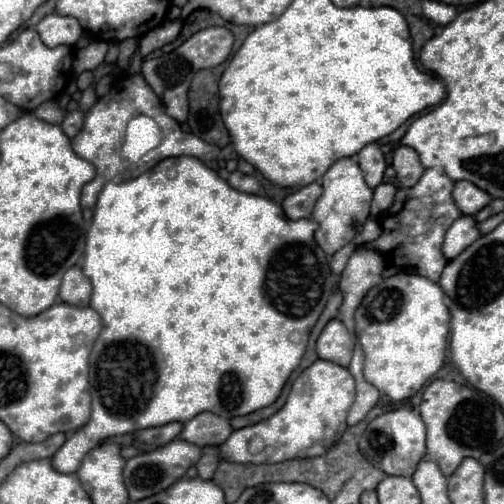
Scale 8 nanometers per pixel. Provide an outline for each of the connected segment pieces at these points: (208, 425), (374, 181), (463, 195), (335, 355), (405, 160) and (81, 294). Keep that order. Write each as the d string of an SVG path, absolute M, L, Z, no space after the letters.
M202 412L188 420L180 432L180 438L198 446L216 446L222 444L232 432L230 420L216 416L212 412Z
M370 143L368 146L364 146L360 152L358 152L358 166L362 168L362 174L364 174L364 180L366 184L374 190L378 184L382 184L384 180L384 170L386 170L386 158L382 154L382 150L378 143Z
M462 180L462 182L456 182L454 184L454 190L452 190L452 198L458 206L458 210L462 214L476 214L478 210L482 210L490 200L492 196L488 192L482 192L478 186Z
M336 318L330 320L316 342L318 356L322 360L328 360L328 362L348 368L352 350L354 350L352 334L346 330L346 326L340 320L336 320Z
M398 146L392 154L392 168L396 170L396 180L400 188L412 188L422 178L422 164L418 154L408 146Z
M78 266L70 268L62 278L60 300L66 304L74 304L74 306L88 306L90 294L92 294L90 280L82 274Z

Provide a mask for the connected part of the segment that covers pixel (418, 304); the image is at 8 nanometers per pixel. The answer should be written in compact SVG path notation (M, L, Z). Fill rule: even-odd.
M394 274L382 280L378 286L368 290L362 298L356 314L354 314L354 334L364 350L364 378L374 384L380 392L394 400L406 400L414 396L420 388L428 384L428 380L442 368L446 346L448 346L448 332L450 332L450 312L444 304L444 292L440 284L432 282L430 278L418 274Z

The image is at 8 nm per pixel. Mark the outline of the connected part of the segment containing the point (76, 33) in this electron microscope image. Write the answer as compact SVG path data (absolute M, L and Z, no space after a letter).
M58 14L44 16L38 22L36 30L38 30L42 42L50 48L62 46L62 44L74 46L80 40L80 36L84 34L78 20L74 20L70 16L58 16Z

